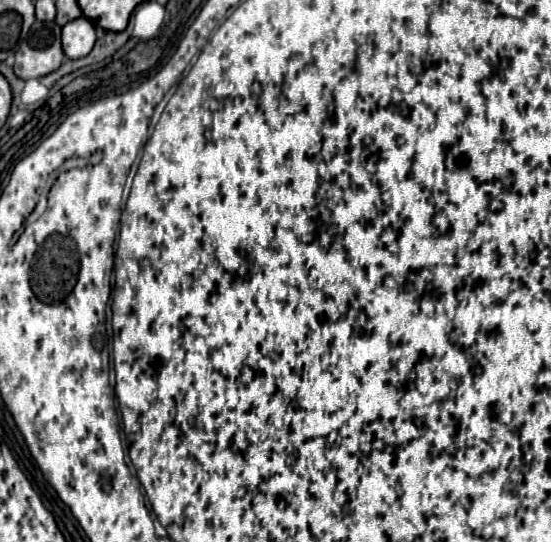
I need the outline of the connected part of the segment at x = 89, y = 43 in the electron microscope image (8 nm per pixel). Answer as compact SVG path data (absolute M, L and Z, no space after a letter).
M85 16L67 22L61 32L61 44L65 56L71 60L87 56L95 44L95 26Z

